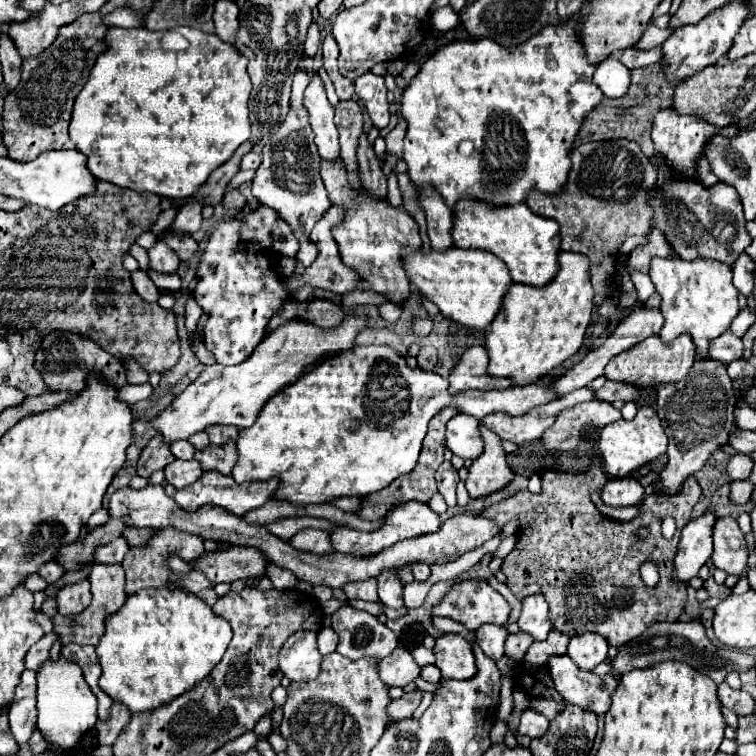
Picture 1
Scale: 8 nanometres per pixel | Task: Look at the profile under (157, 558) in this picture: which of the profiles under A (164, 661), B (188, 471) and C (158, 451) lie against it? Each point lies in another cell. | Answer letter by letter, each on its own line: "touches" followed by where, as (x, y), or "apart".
A: touches (146, 588)
B: apart
C: apart

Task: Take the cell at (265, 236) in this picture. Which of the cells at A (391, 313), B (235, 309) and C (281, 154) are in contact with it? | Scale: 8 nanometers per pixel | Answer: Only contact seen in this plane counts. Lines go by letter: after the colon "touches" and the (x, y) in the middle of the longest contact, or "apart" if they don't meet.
A: apart
B: touches (246, 241)
C: touches (285, 223)

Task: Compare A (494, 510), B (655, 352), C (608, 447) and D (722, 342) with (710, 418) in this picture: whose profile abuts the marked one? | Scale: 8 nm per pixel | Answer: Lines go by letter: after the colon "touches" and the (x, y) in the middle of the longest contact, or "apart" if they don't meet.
A: touches (679, 487)
B: touches (678, 380)
C: touches (662, 425)
D: touches (718, 360)

